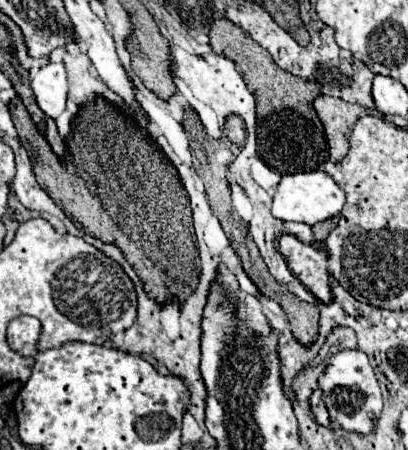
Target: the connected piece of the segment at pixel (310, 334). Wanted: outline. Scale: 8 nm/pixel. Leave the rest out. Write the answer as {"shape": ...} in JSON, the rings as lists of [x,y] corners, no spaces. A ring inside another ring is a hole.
{"shape":[[[285,295],[285,301],[279,301],[287,313],[291,331],[301,345],[315,343],[319,335],[319,309],[311,303],[303,303],[293,299],[293,295]]]}

